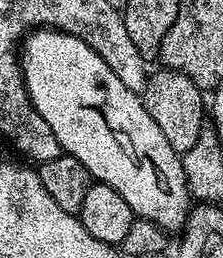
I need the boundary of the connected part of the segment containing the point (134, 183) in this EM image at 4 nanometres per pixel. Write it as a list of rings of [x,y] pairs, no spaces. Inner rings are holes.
[[[34,29],[25,36],[20,47],[20,74],[36,113],[44,117],[63,152],[76,157],[88,169],[91,180],[116,189],[134,209],[137,218],[152,221],[163,229],[181,228],[192,206],[182,160],[179,152],[168,145],[156,121],[152,121],[152,113],[148,113],[139,92],[128,89],[84,41],[57,29]]]

